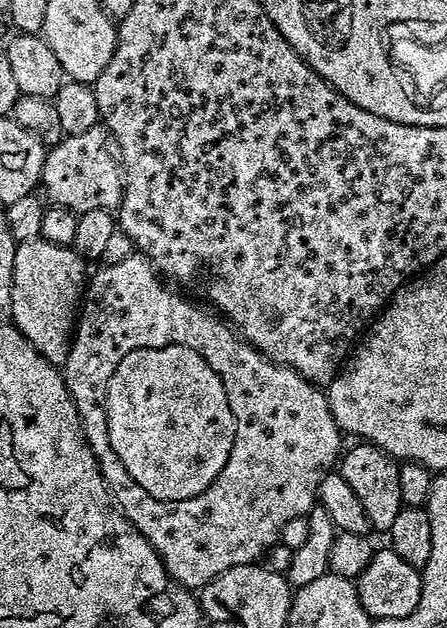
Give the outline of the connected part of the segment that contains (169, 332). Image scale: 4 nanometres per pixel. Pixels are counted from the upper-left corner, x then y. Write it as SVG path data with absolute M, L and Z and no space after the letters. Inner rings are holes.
M140 254L133 255L115 264L106 264L95 276L93 273L89 277L88 287L80 301L70 353L64 365L64 379L78 411L78 418L82 421L82 435L86 437L86 445L90 447L90 453L106 479L106 486L110 489L117 511L154 547L166 568L166 575L175 585L187 590L201 590L220 574L224 574L224 570L232 570L232 566L261 561L261 556L277 542L282 527L292 523L297 516L305 517L315 507L313 504L319 499L322 479L335 467L344 436L321 387L305 380L299 372L293 372L283 364L276 364L261 354L253 357L254 369L250 369L242 360L234 361L230 356L220 356L224 352L221 338L202 336L202 328L210 324L209 318L194 312L193 306L185 304L176 293L168 292L149 260ZM169 344L188 346L201 352L208 366L216 368L219 376L230 382L226 385L228 406L238 409L234 416L234 454L228 462L228 470L224 470L222 478L214 476L200 494L184 502L176 502L170 496L156 496L136 476L130 476L136 472L128 472L126 464L118 462L114 444L106 434L106 420L102 418L102 398L104 394L110 394L104 392L104 384L114 380L118 366L124 362L124 356L132 350L156 350ZM250 399L254 399L258 405L255 408L244 408Z

